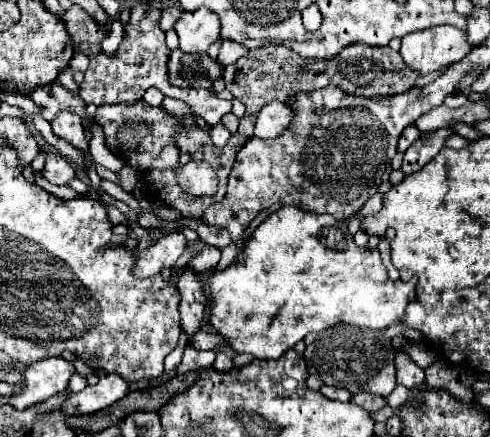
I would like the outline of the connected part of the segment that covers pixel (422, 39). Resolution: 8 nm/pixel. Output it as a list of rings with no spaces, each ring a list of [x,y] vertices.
[[[440,25],[414,31],[402,37],[400,55],[420,75],[446,69],[472,51],[466,31],[454,25]]]

